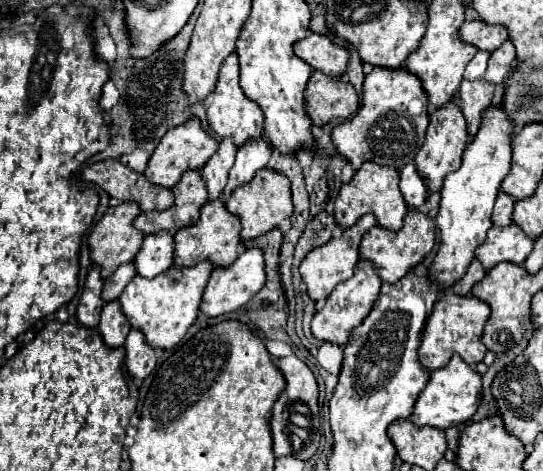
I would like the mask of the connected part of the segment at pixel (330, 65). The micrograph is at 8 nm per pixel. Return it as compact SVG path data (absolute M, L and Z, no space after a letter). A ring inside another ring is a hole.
M311 32L303 40L293 44L293 52L305 60L311 68L327 74L327 76L341 76L347 68L349 52L337 44L333 44L327 36Z

